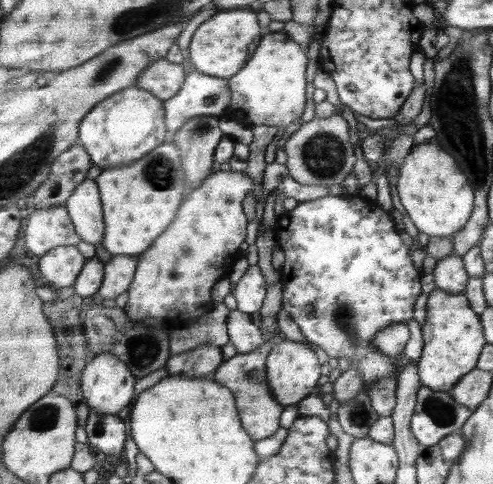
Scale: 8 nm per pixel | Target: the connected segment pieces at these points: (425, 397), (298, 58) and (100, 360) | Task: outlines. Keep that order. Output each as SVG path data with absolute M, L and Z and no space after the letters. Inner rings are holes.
M422 385L416 391L409 427L420 446L427 448L452 433L460 432L472 412L456 402L450 391L435 391Z
M286 31L269 32L256 48L251 61L229 80L231 106L226 117L236 120L240 114L247 125L267 125L278 127L279 135L288 128L290 122L302 118L306 102L306 56L302 48L288 38Z
M104 352L89 362L83 376L83 390L94 412L98 414L120 414L124 408L132 406L136 401L136 388L139 378L131 367L120 360L114 352Z

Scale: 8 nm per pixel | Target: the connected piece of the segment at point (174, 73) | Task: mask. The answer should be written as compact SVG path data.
M167 58L158 59L139 77L140 89L152 92L165 102L181 93L187 82L184 66Z

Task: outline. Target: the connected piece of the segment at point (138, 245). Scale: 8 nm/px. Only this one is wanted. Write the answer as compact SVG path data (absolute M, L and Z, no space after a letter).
M172 140L159 146L148 158L130 166L112 168L97 178L106 216L106 239L103 246L113 255L138 255L146 253L154 242L170 230L180 208L191 194L188 174L180 146Z

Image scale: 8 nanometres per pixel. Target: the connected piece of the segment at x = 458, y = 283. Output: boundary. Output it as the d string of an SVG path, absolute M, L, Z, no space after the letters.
M444 256L432 272L437 288L452 294L462 293L467 286L468 273L460 256Z

